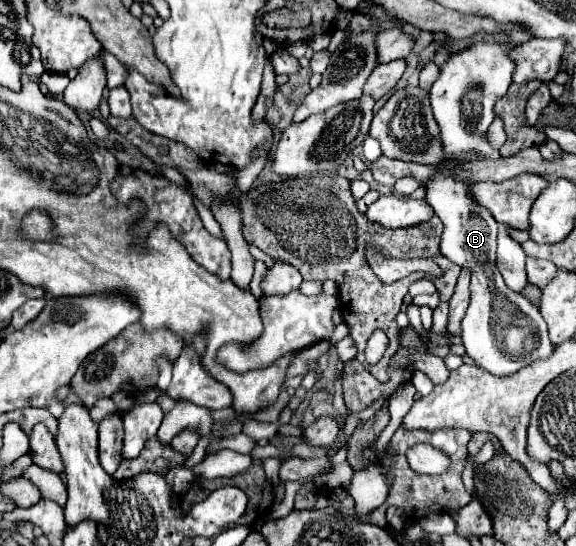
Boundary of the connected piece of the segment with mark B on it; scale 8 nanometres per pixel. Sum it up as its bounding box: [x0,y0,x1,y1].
[426,161,556,375]

